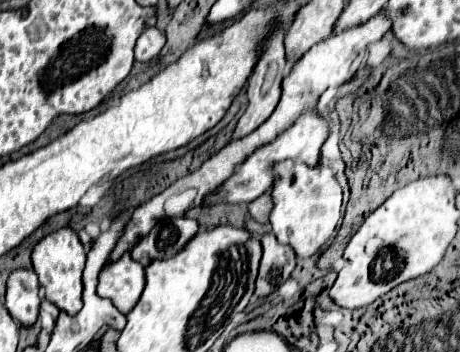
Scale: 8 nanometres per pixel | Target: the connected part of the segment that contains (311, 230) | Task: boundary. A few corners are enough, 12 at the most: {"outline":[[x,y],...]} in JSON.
{"outline":[[279,162],[273,234],[309,258],[341,220],[341,186]]}

